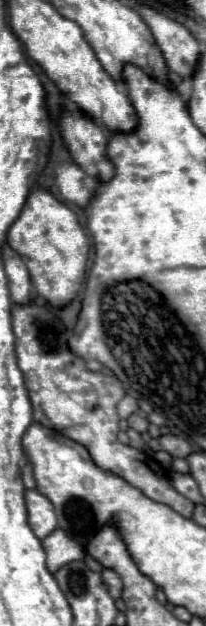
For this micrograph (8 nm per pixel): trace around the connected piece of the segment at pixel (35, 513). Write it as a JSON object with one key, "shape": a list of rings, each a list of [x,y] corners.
{"shape":[[[37,490],[25,492],[25,504],[27,504],[27,518],[31,530],[39,540],[43,540],[57,528],[57,516],[53,504]]]}

